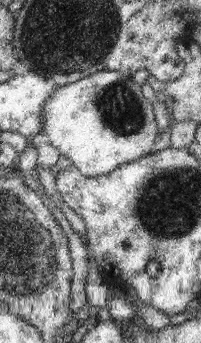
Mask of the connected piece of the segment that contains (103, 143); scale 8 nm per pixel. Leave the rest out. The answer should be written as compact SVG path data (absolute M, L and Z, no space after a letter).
M117 70L95 72L88 78L80 79L73 84L60 86L55 96L46 102L46 124L43 126L44 139L49 142L62 156L72 160L88 178L105 175L120 168L123 164L138 161L154 153L156 120L152 114L152 104L140 92L140 86L132 82L132 77Z

